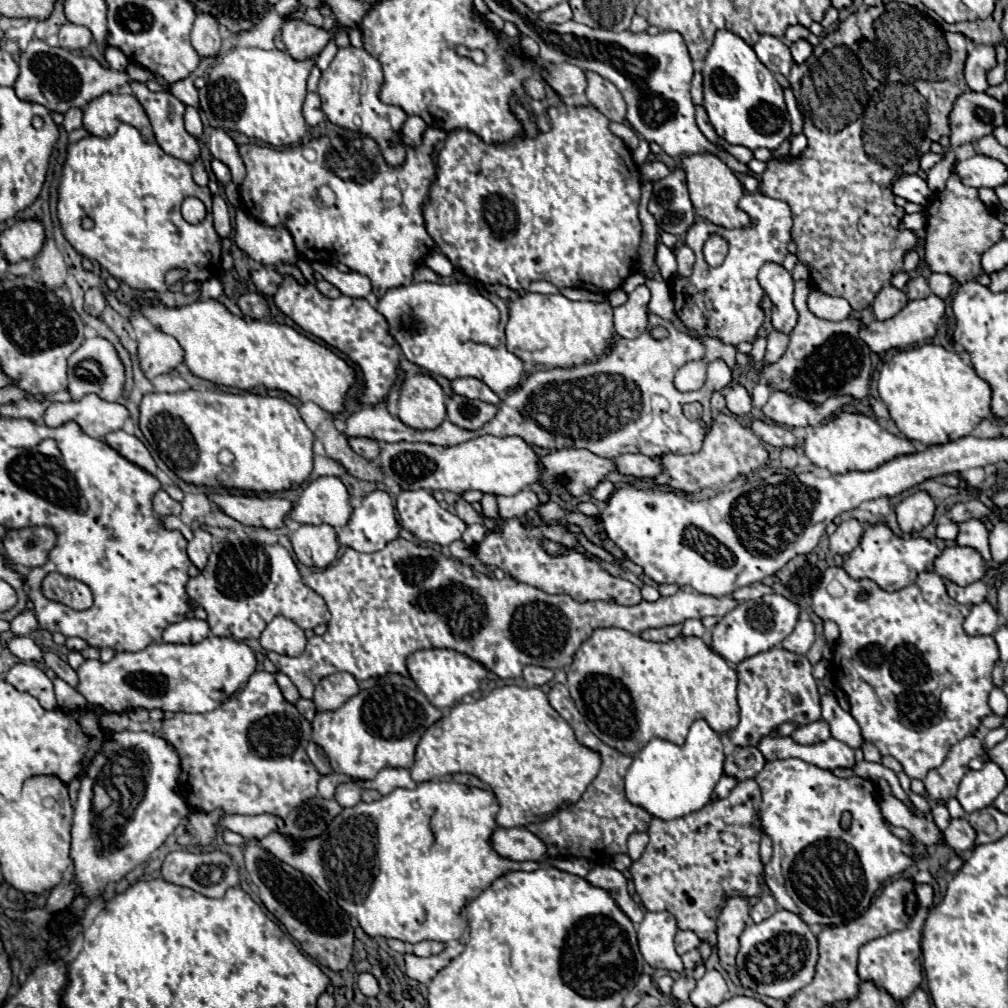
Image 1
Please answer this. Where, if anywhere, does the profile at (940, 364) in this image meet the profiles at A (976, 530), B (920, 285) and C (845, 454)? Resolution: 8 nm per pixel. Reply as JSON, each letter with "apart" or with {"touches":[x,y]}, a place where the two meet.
{"A":"apart","B":"apart","C":{"touches":[909,439]}}

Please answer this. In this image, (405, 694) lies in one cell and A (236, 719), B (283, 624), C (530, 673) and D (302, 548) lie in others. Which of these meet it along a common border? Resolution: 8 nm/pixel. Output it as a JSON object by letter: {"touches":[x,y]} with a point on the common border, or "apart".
{"A":{"touches":[312,731]},"B":"apart","C":"apart","D":"apart"}

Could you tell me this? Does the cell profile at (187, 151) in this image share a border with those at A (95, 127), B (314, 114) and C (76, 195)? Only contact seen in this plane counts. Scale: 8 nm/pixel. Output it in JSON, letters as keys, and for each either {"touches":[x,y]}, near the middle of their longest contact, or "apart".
{"A":{"touches":[141,105]},"B":"apart","C":{"touches":[173,155]}}

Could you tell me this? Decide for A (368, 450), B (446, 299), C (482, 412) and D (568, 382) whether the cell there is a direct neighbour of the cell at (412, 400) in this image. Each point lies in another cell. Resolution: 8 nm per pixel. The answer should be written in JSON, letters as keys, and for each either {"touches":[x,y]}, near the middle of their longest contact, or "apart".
{"A":"apart","B":{"touches":[411,362]},"C":{"touches":[445,410]},"D":{"touches":[419,429]}}

